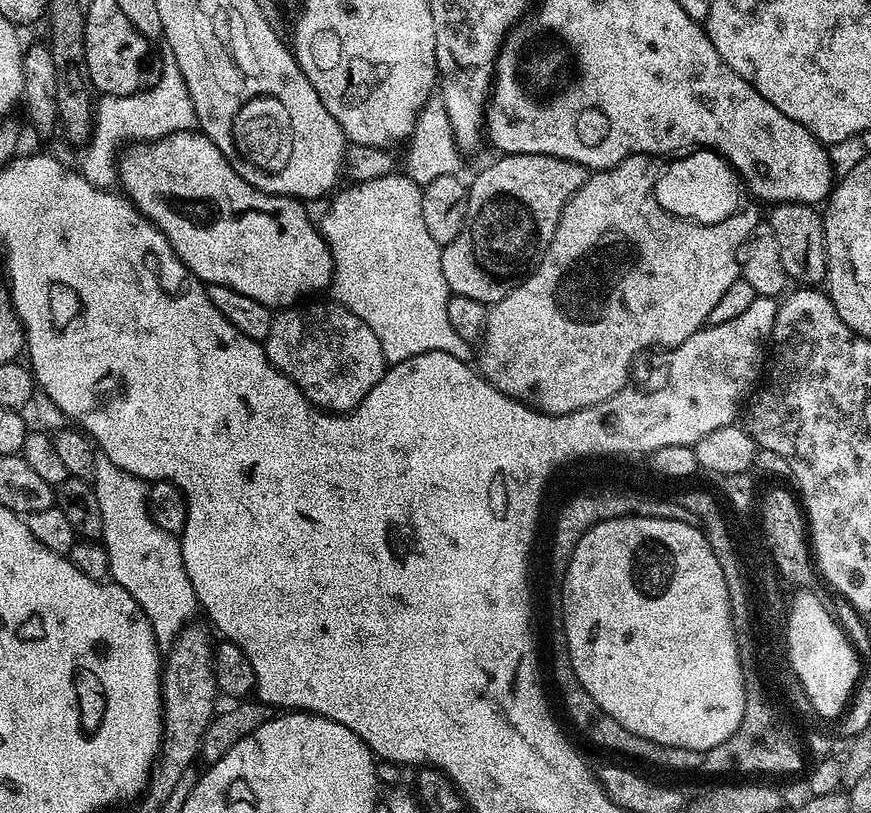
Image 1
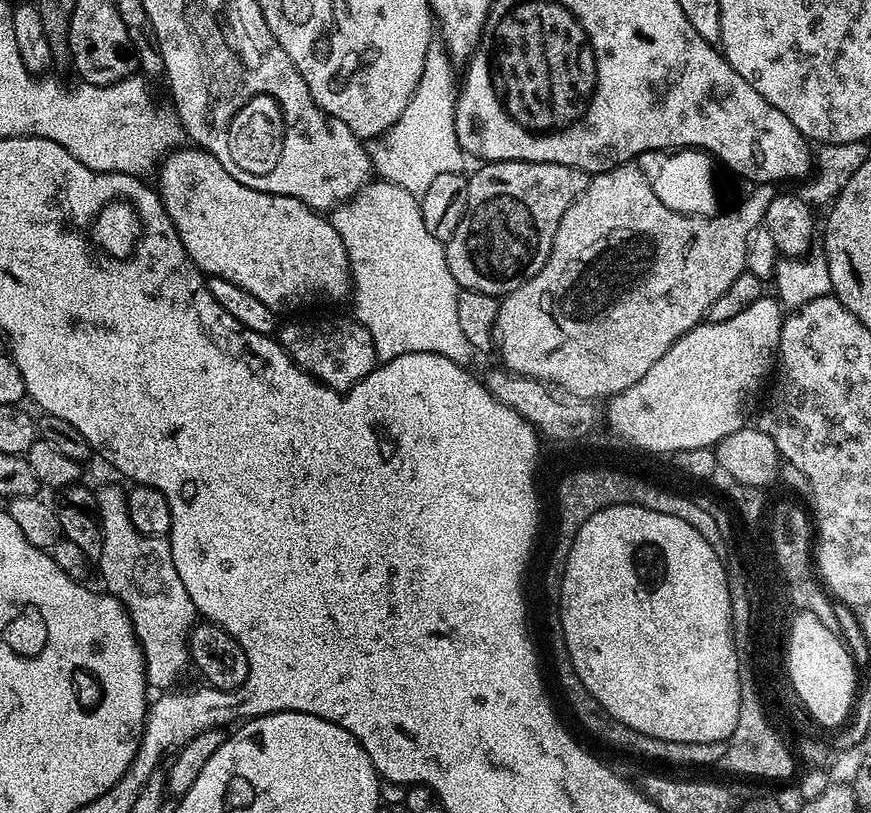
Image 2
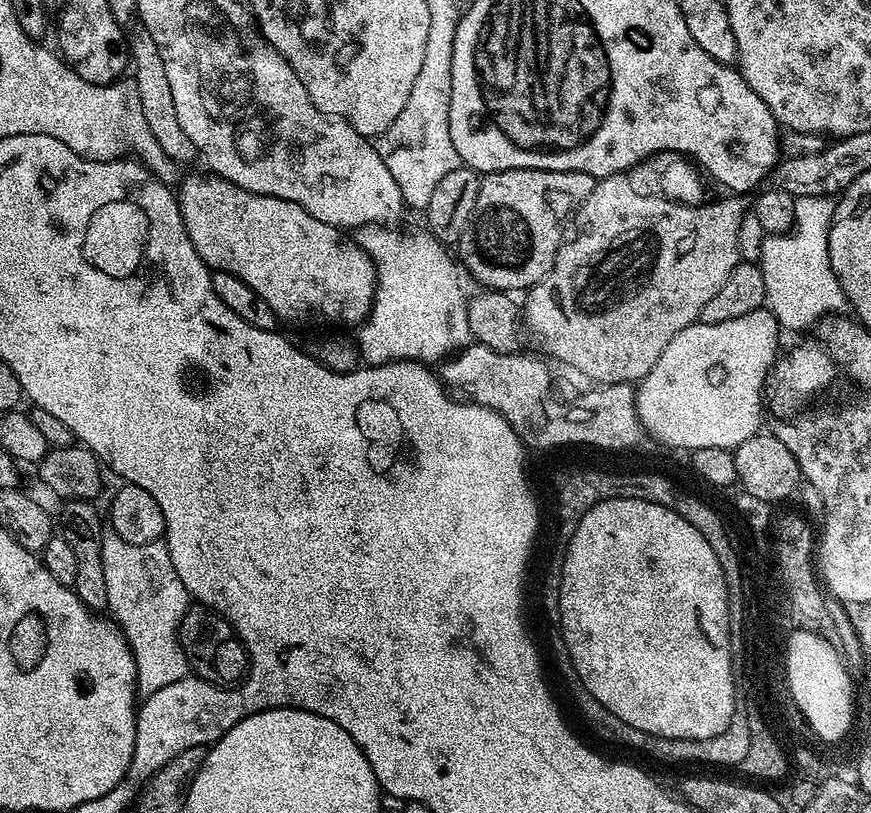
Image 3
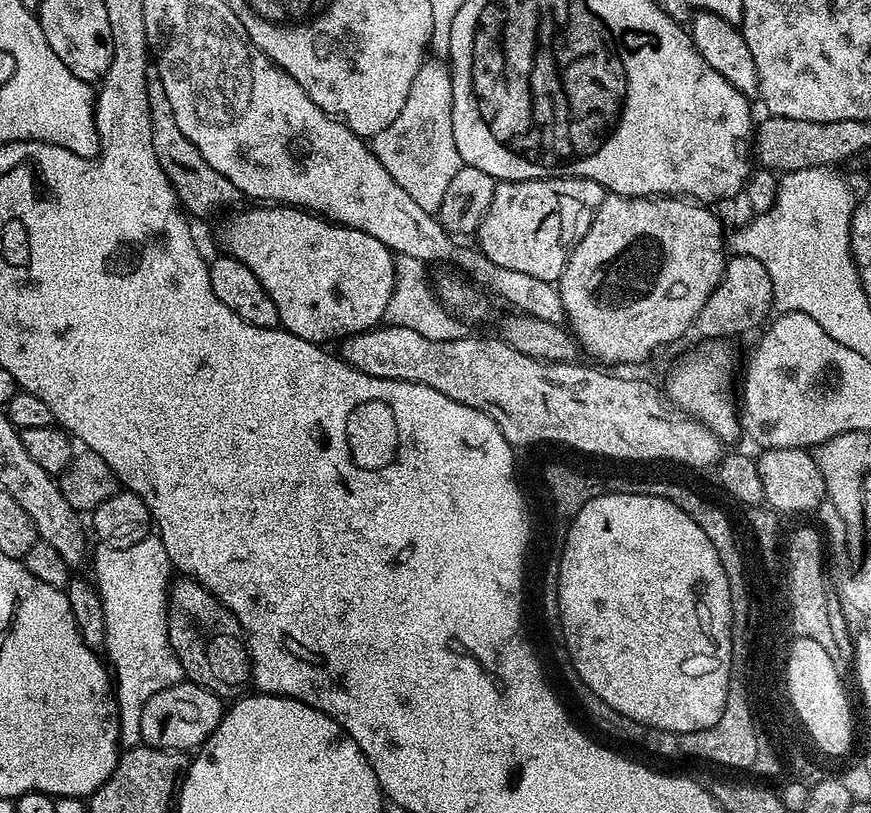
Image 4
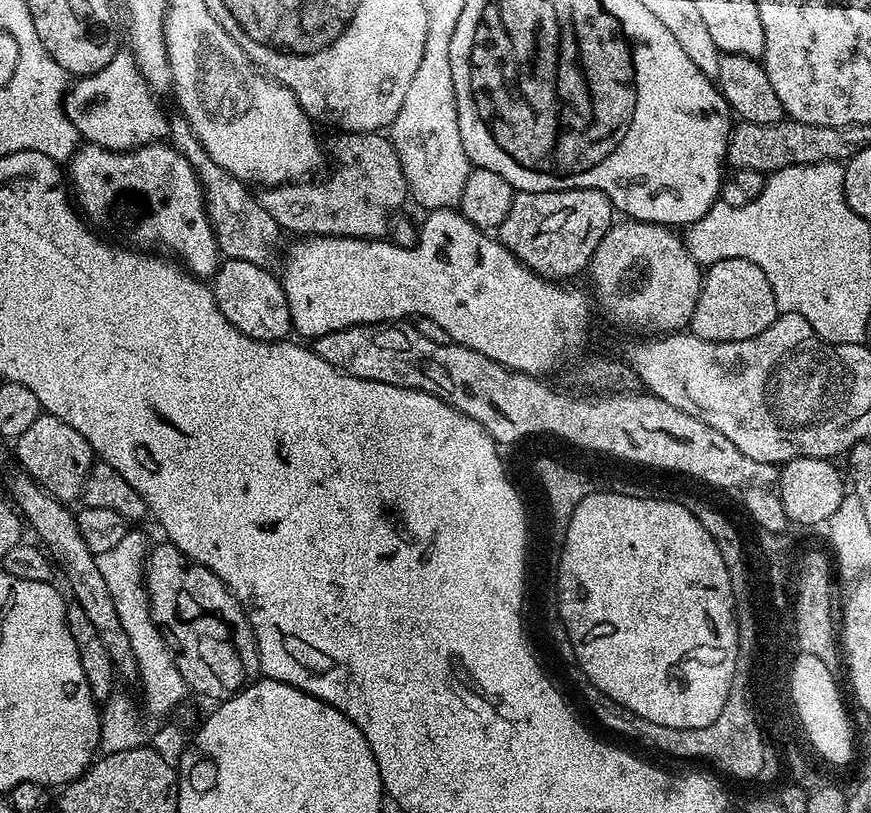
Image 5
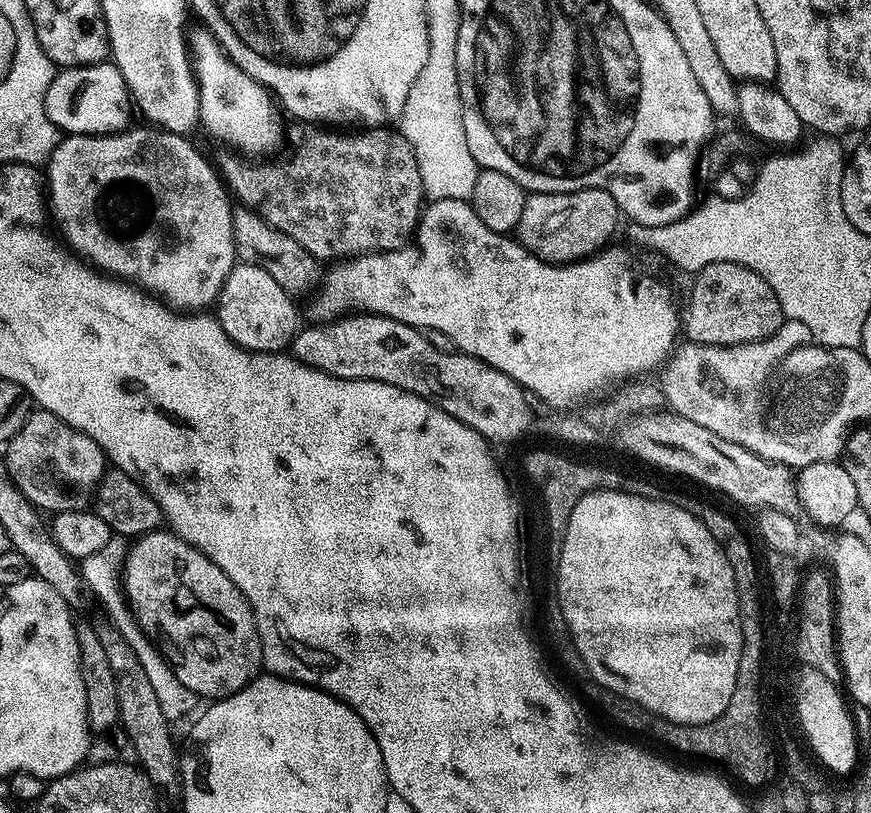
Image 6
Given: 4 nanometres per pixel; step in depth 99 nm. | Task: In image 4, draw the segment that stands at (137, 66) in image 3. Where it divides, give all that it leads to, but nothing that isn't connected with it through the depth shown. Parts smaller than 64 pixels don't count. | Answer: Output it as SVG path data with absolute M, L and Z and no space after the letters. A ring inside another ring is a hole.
M155 70L149 71L148 74L148 101L150 102L150 126L152 127L152 129L150 130L150 142L154 142L154 158L158 158L158 166L162 166L162 170L166 174L166 178L172 183L172 189L176 192L176 197L180 200L180 206L184 209L185 213L187 213L187 215L192 218L195 218L195 216L212 216L215 214L215 212L222 211L223 208L229 207L228 209L231 209L233 206L236 206L231 206L231 204L236 204L239 202L239 200L242 200L242 193L240 193L240 191L238 190L238 186L234 186L234 182L230 182L230 178L222 178L222 174L218 174L218 170L214 170L214 166L210 166L210 162L206 162L206 158L202 158L202 154L198 154L198 146L194 146L194 142L190 142L190 138L186 138L186 134L182 134L182 130L178 130L178 121L176 121L176 119L174 118L173 108L170 107L170 98L168 97L168 95L166 95L166 89L162 87L162 78L159 74L157 74L157 72L155 72Z

